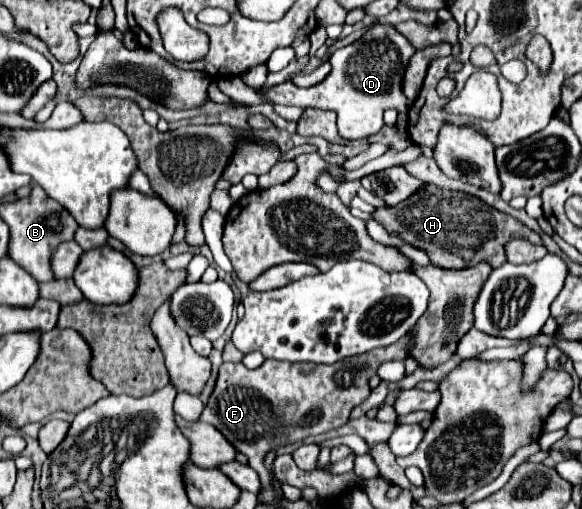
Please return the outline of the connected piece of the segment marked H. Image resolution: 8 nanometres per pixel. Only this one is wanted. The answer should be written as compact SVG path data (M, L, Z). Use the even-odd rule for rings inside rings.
M427 184L417 194L403 200L399 206L377 208L373 212L373 218L389 234L401 236L409 244L427 250L427 256L435 266L449 270L465 270L477 266L479 262L491 262L491 268L497 268L505 262L503 244L513 238L525 238L531 244L543 244L537 232L481 202L479 198L467 196L463 192L441 190L433 184Z

